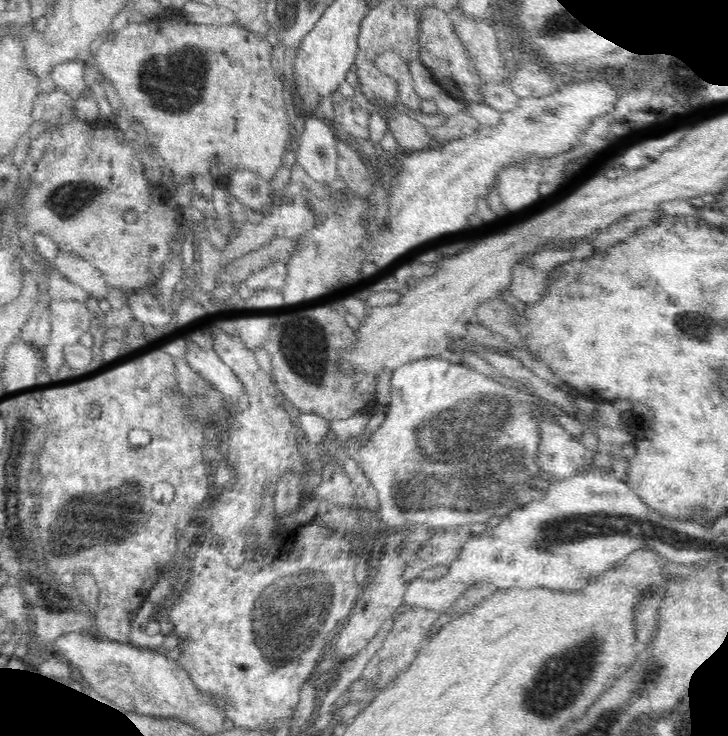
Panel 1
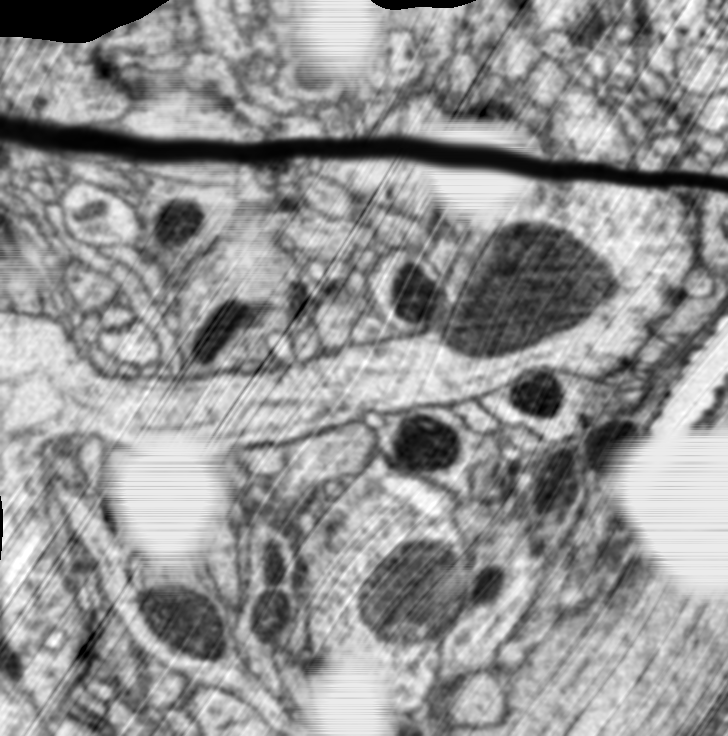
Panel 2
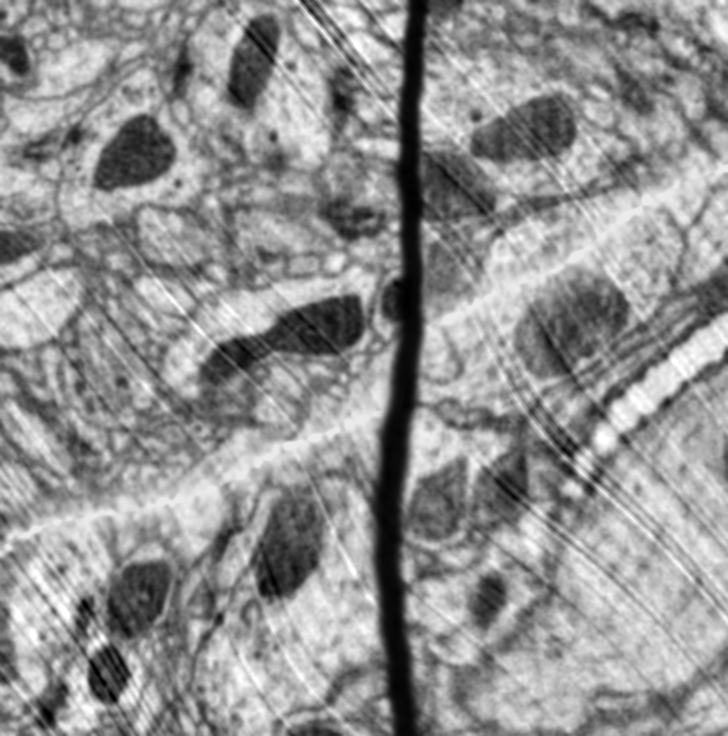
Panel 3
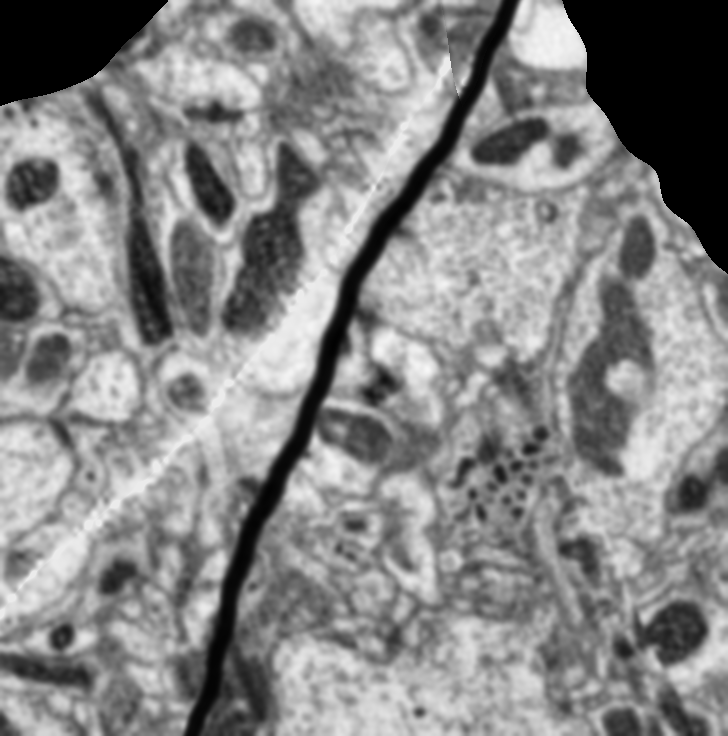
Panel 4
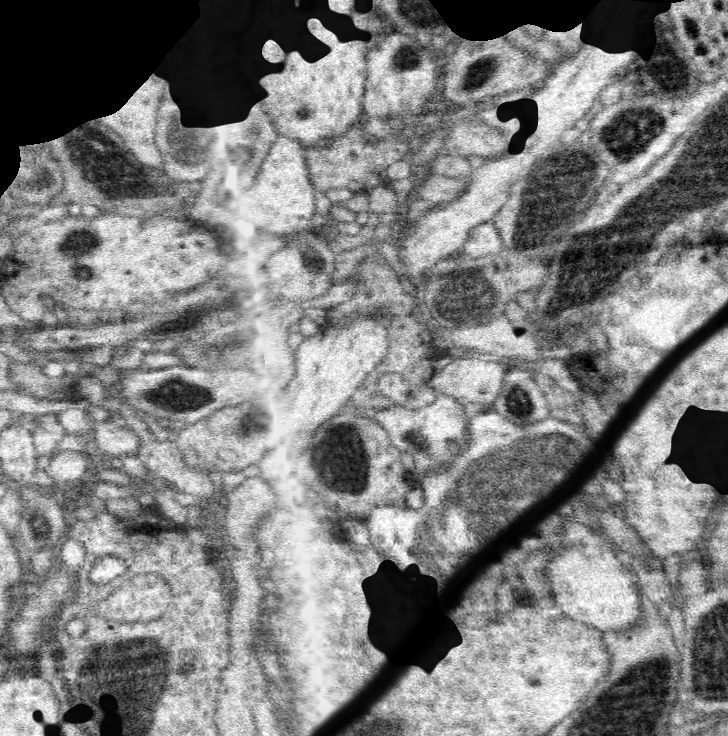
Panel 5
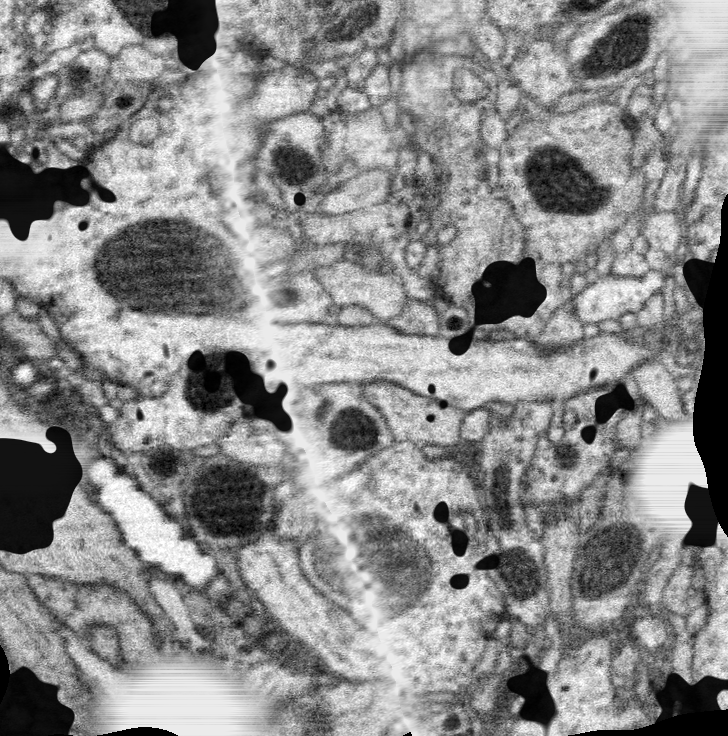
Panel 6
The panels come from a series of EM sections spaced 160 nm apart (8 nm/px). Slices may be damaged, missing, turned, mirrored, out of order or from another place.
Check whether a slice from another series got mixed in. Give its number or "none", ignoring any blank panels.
none

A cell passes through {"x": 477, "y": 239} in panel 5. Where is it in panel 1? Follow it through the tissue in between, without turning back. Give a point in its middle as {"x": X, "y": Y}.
{"x": 517, "y": 192}

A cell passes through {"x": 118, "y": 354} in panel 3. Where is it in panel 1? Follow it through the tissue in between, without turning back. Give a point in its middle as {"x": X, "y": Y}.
{"x": 408, "y": 133}

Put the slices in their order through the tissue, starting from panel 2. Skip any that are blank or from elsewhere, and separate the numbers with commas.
2, 6, 3, 1, 5, 4

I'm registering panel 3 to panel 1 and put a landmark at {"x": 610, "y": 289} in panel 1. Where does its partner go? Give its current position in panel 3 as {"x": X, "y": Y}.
{"x": 281, "y": 606}

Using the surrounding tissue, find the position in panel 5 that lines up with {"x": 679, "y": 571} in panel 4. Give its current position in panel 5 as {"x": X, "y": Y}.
{"x": 673, "y": 675}

